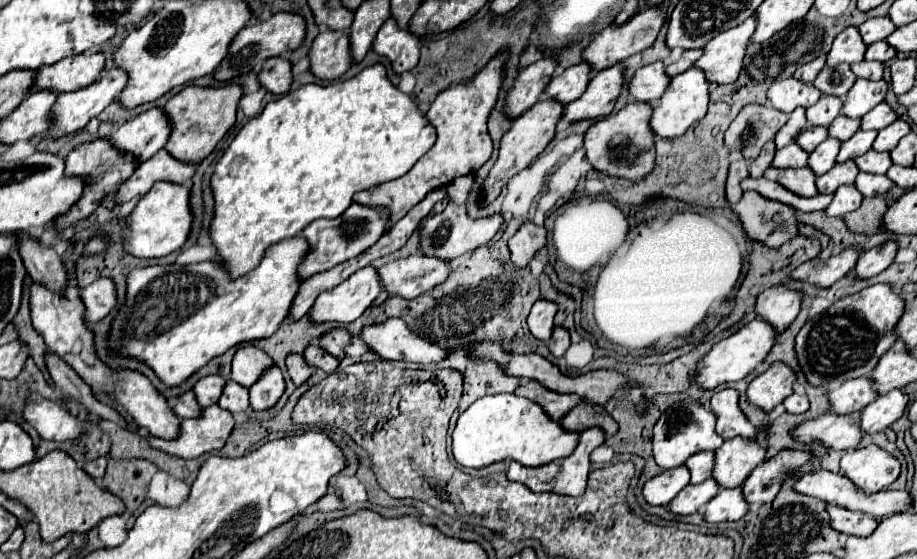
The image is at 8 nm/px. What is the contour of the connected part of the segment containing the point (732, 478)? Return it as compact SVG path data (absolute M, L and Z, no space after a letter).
M757 435L759 441L743 441L735 437L725 441L715 451L715 465L711 477L725 489L741 487L745 477L765 459L765 435Z

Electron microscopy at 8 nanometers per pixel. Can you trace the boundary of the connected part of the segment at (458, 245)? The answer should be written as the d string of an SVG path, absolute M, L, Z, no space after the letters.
M465 175L465 177L457 177L451 185L447 185L447 191L449 191L449 199L451 203L447 205L447 209L439 215L433 215L425 221L425 225L421 227L421 253L427 255L427 257L439 257L443 261L453 261L465 253L471 253L475 251L477 247L485 245L495 233L497 229L501 227L503 219L501 215L493 215L493 217L487 217L487 219L469 219L467 213L465 213L465 201L467 201L467 195L469 195L469 189L473 185L473 177L471 175Z

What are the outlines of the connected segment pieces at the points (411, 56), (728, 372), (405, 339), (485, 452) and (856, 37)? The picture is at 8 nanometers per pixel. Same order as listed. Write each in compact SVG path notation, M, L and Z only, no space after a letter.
M387 19L381 25L371 49L377 55L387 57L397 75L411 71L419 61L417 37L413 33L409 33L409 29L399 29L393 19Z
M753 319L751 323L747 323L745 327L741 327L737 333L733 333L731 337L719 341L713 345L713 349L709 353L705 353L705 357L701 357L701 361L697 363L697 369L695 369L695 375L693 375L693 381L705 389L705 391L713 391L717 389L719 385L723 383L733 383L733 381L739 381L743 379L745 375L749 375L757 365L763 363L765 355L769 353L769 349L773 347L777 335L775 335L775 329L761 321L761 319Z
M389 319L385 323L369 325L361 331L361 337L383 359L419 363L423 367L443 361L453 351L441 349L437 343L425 341L401 319Z
M499 393L477 399L465 413L461 413L451 435L451 453L459 465L473 469L489 467L499 461L517 461L525 467L541 467L573 453L577 437L579 433L565 431L533 401L513 393Z
M849 27L843 33L837 35L837 39L833 41L833 49L827 55L827 65L835 67L839 63L859 63L863 61L863 53L865 53L867 45L863 43L857 27Z

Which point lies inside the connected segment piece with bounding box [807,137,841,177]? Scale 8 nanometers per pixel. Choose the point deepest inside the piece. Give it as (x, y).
(822, 159)

